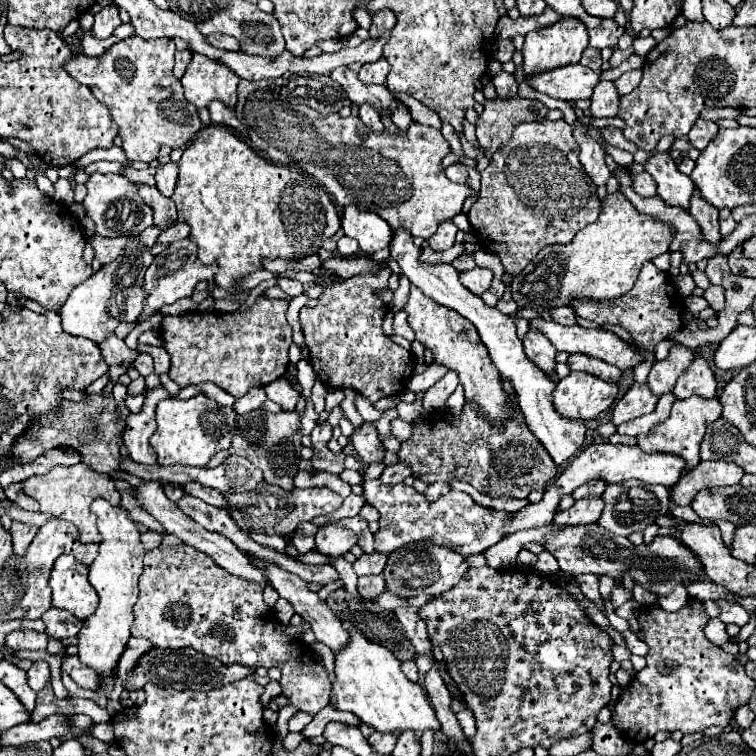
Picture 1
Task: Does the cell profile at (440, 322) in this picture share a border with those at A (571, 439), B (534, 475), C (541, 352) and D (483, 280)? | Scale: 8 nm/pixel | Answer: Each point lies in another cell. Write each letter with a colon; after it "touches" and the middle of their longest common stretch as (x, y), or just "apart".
A: touches (465, 319)
B: touches (486, 417)
C: apart
D: apart

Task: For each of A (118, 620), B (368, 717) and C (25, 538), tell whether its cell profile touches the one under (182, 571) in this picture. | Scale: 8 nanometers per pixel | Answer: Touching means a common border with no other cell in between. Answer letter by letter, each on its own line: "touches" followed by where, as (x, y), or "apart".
A: touches (138, 593)
B: touches (329, 693)
C: apart

